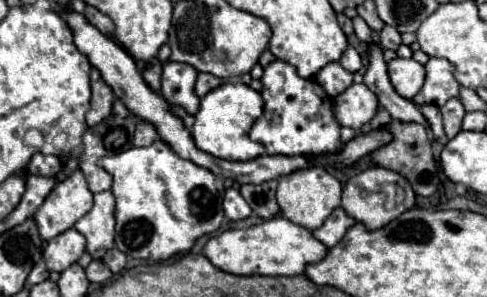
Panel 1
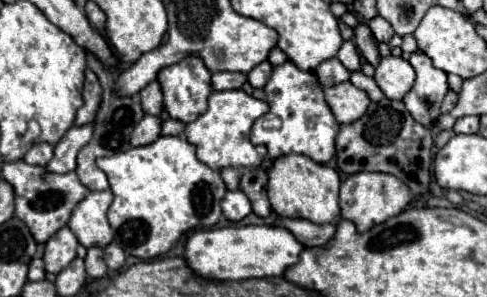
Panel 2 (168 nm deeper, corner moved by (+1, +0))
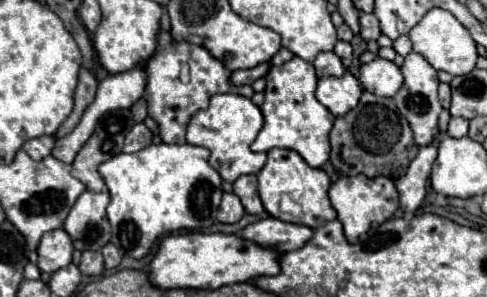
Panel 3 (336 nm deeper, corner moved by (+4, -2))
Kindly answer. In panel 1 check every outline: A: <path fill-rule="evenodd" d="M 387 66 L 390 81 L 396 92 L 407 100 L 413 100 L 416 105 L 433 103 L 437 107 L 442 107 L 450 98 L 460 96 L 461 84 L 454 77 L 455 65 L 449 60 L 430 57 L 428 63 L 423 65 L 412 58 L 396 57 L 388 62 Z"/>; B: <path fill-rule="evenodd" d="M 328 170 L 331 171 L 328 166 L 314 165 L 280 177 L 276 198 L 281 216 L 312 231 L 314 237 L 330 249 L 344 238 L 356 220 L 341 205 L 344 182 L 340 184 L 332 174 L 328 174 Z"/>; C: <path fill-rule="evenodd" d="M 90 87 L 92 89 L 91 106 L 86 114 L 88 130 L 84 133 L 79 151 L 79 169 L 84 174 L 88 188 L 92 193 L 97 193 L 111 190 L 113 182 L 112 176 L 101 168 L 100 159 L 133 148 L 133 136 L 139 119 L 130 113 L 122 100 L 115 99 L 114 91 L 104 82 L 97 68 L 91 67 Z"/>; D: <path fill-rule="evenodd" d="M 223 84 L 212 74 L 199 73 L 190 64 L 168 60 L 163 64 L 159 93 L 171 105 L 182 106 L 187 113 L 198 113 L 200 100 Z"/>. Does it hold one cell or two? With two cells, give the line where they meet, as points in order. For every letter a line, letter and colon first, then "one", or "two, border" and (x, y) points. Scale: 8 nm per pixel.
A: two, border (424, 65), (424, 81), (413, 99)
B: two, border (341, 205), (338, 205), (321, 225), (312, 231)
C: two, border (115, 99), (109, 114), (96, 124), (88, 127)
D: two, border (199, 73), (194, 82), (194, 92), (200, 99)

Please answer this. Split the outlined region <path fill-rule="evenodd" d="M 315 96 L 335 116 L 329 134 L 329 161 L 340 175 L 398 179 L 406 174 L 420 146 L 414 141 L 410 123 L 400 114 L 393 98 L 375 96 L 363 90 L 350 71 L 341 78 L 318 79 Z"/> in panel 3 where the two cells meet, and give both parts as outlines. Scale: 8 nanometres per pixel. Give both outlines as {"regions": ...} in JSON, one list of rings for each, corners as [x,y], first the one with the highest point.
{"regions":[[[[346,71],[341,78],[318,79],[315,96],[338,118],[358,106],[362,92],[363,88],[357,77]]],[[[365,90],[356,108],[351,109],[345,116],[335,118],[329,141],[329,161],[343,176],[401,178],[420,149],[414,141],[410,123],[400,114],[393,98],[375,96]]]]}

